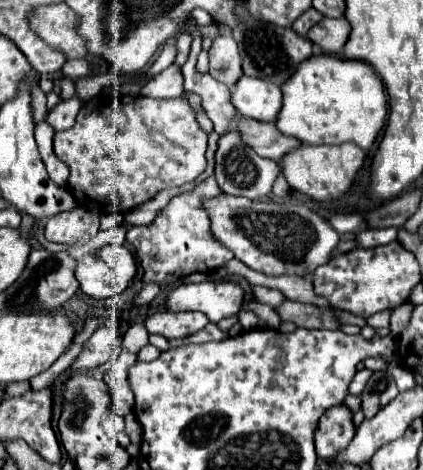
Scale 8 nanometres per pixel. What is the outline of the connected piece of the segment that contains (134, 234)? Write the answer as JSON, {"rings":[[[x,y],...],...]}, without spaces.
{"rings":[[[208,177],[194,191],[172,197],[170,203],[158,211],[156,219],[150,225],[128,229],[128,245],[134,247],[136,257],[140,259],[140,265],[144,269],[144,283],[156,281],[170,287],[170,283],[190,273],[210,273],[214,269],[220,269],[234,257],[230,251],[226,251],[224,245],[218,245],[218,241],[214,241],[210,233],[210,219],[202,209],[202,199],[214,197],[218,193],[222,193],[222,189],[218,189],[214,177]]]}

